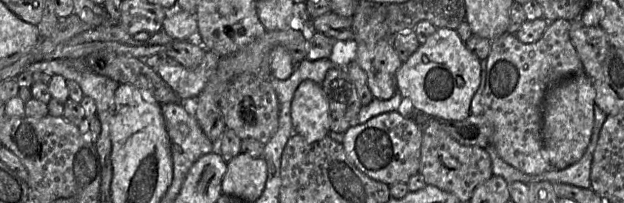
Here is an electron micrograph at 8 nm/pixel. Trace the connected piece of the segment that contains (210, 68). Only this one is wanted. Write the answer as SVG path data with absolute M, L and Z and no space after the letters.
M207 50L201 63L189 69L170 57L161 56L156 71L180 99L195 98L215 73L221 57Z

